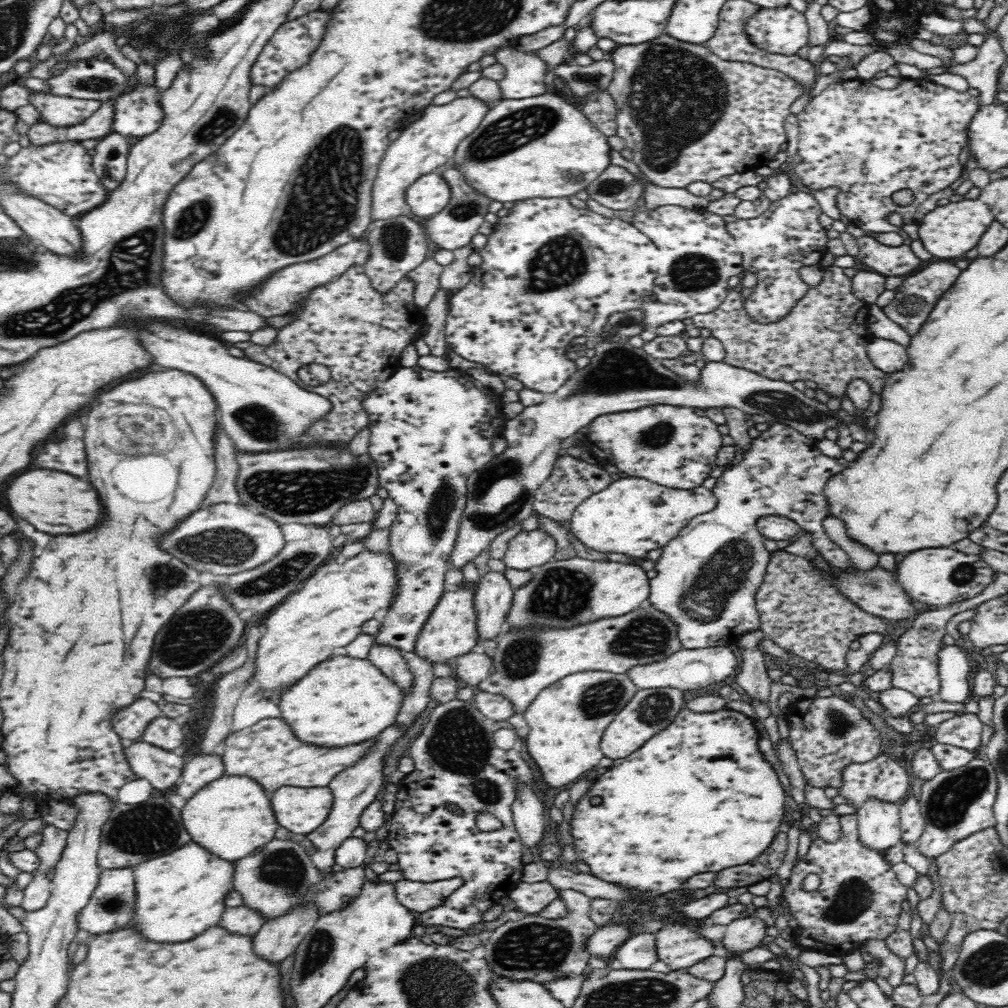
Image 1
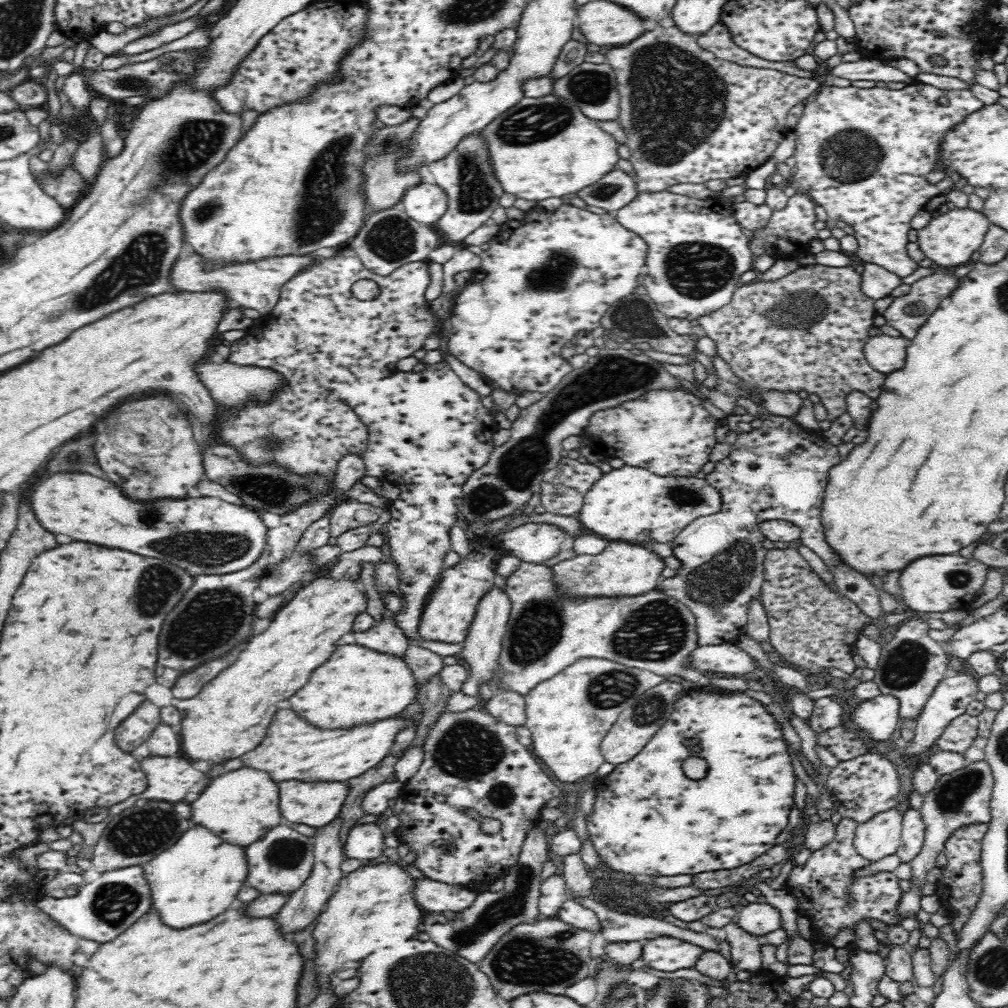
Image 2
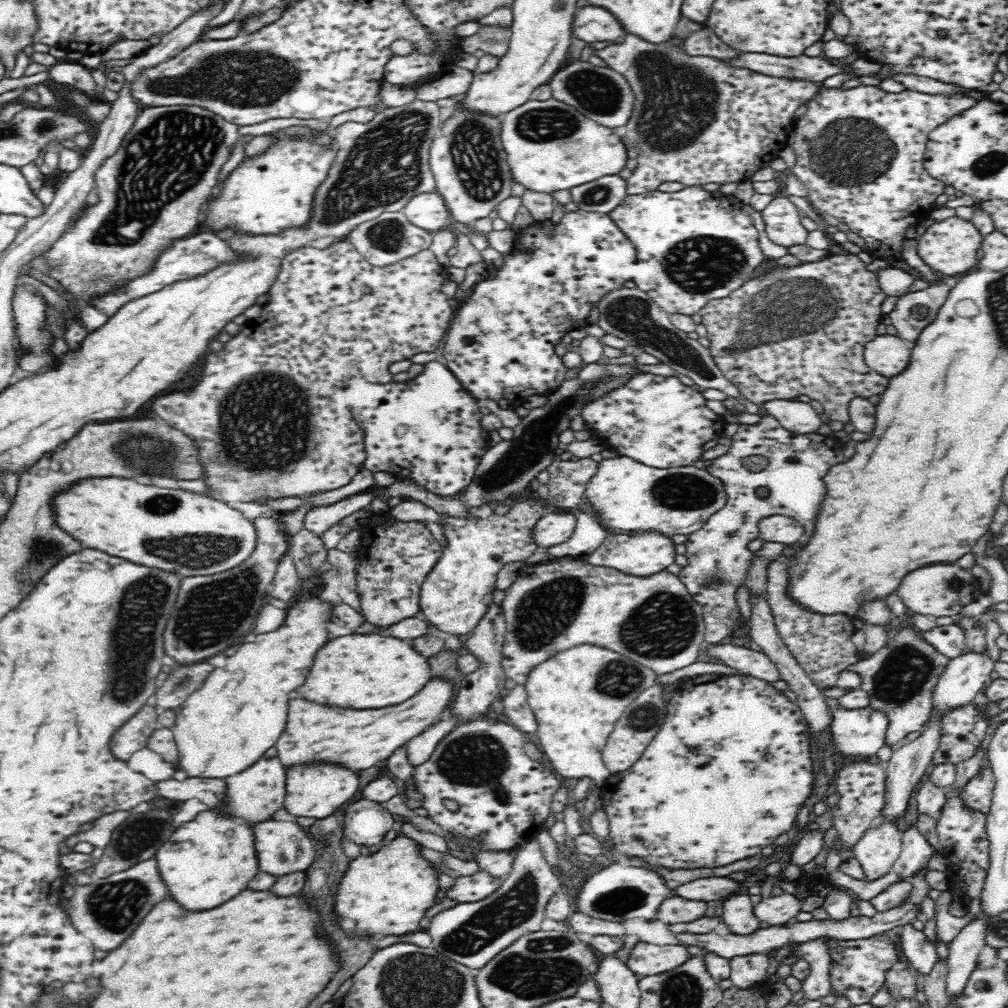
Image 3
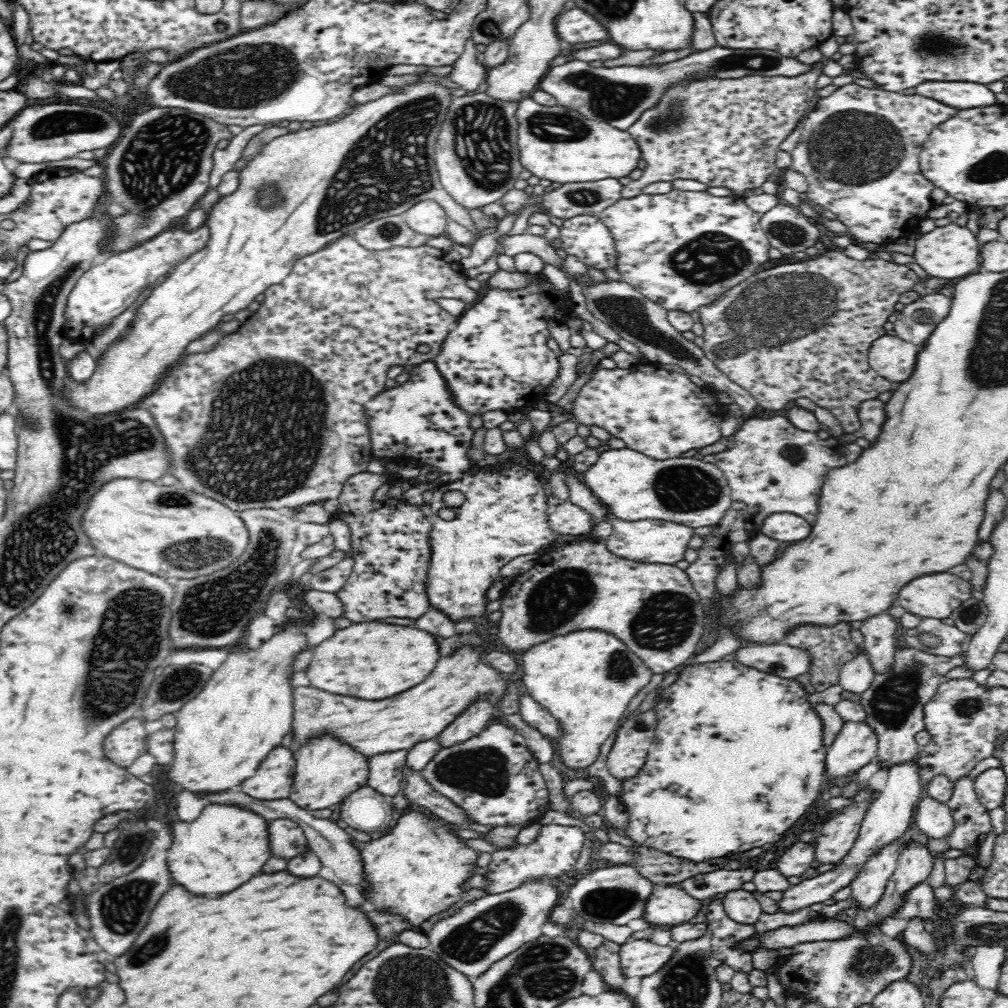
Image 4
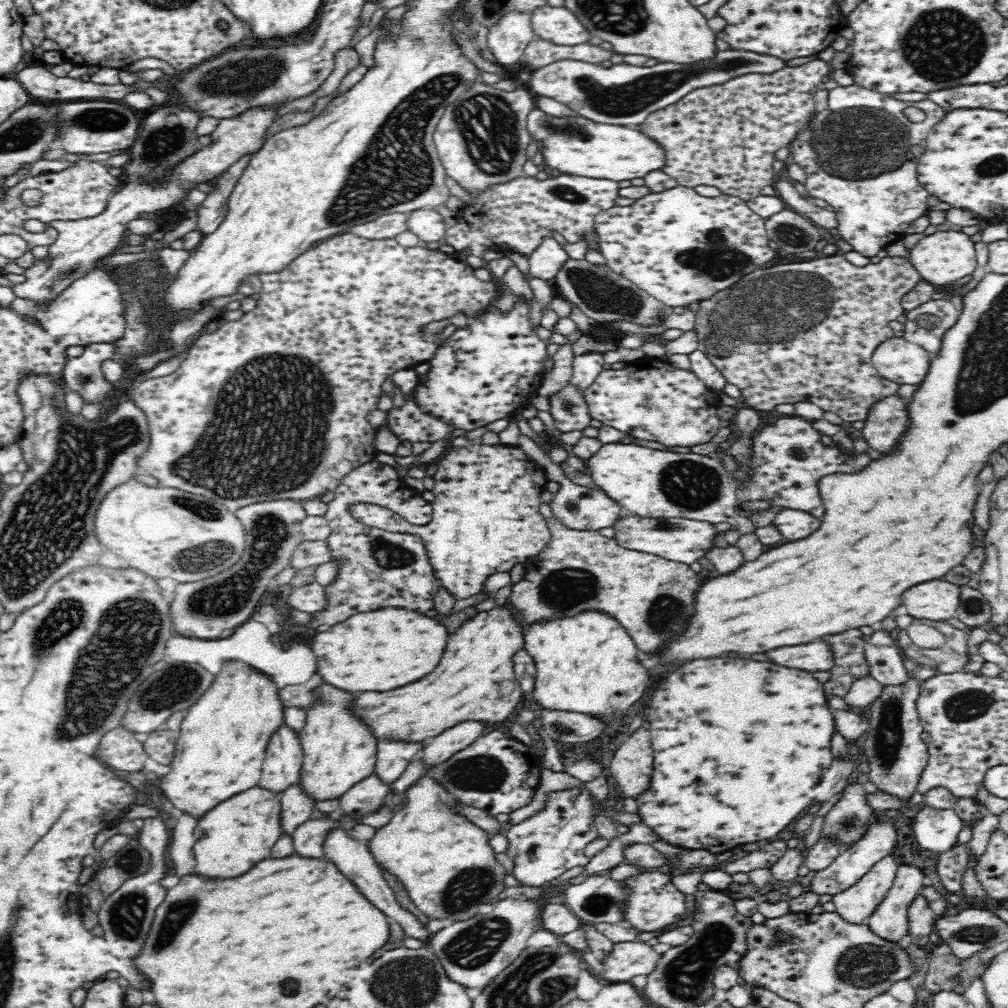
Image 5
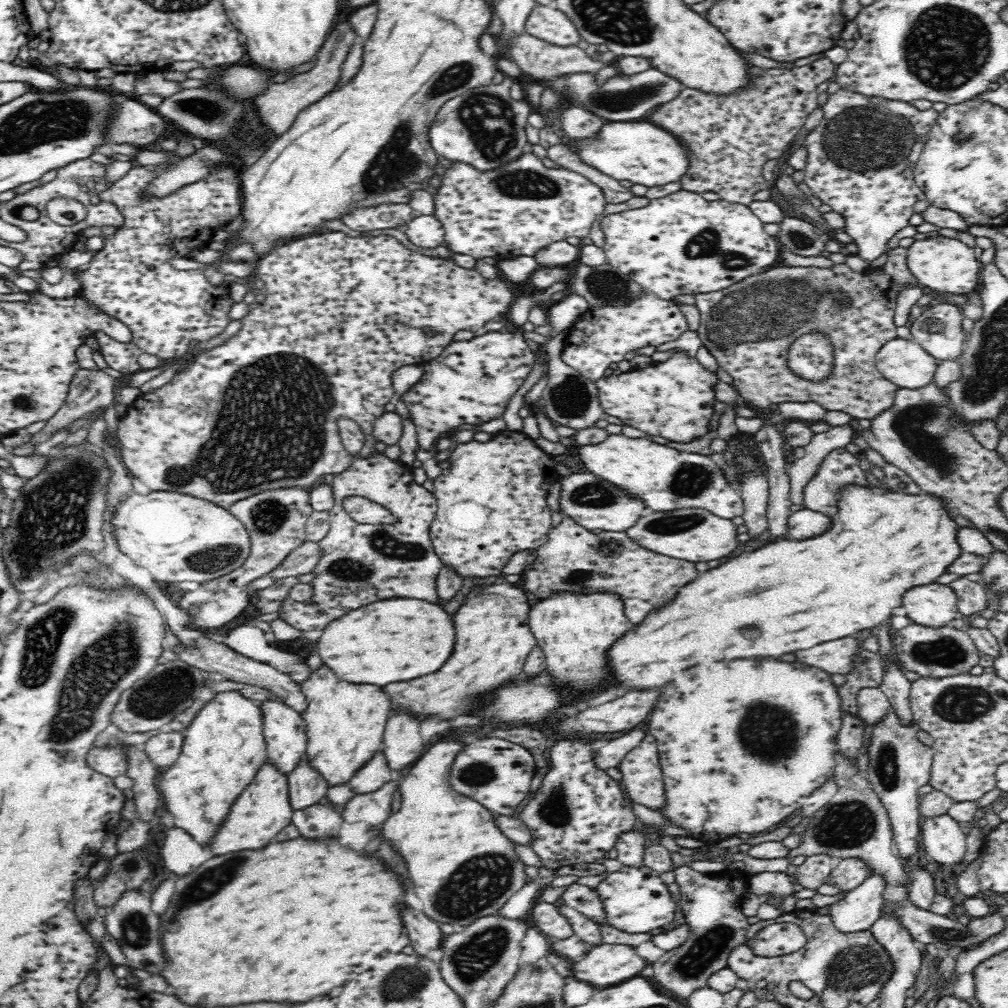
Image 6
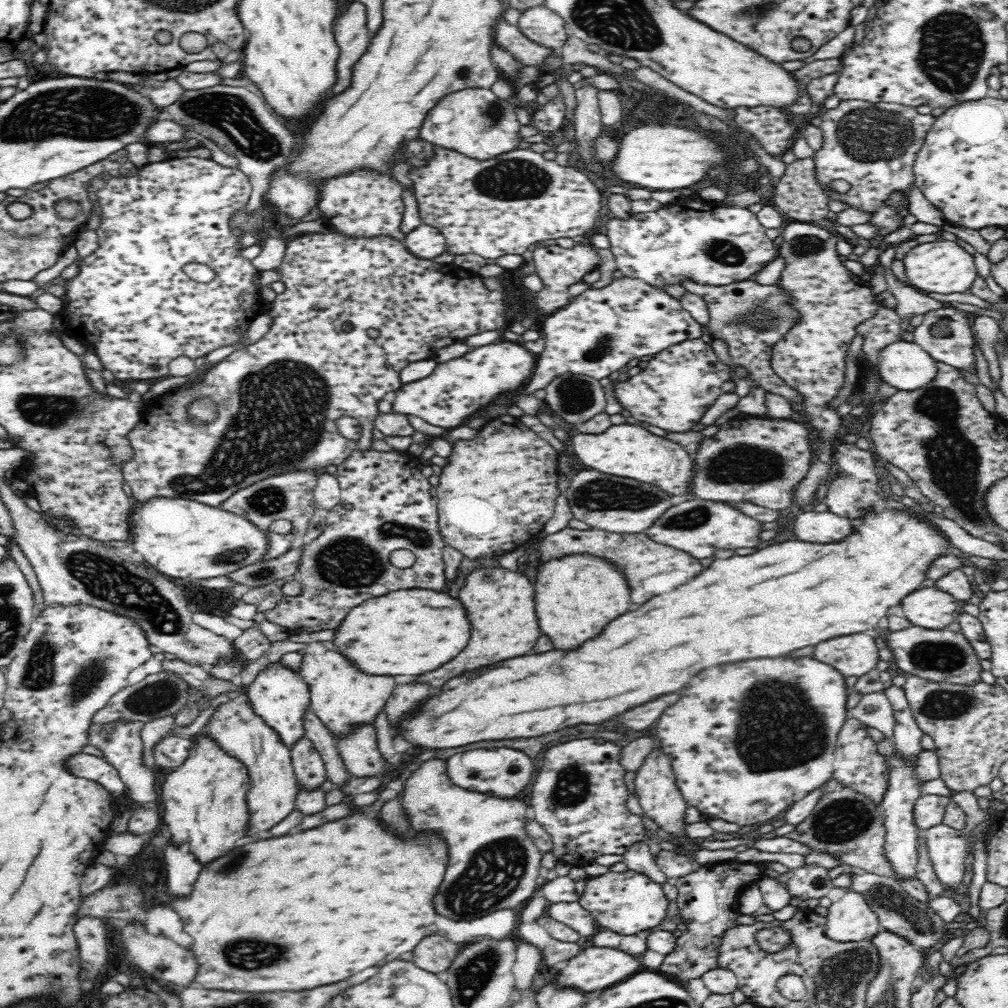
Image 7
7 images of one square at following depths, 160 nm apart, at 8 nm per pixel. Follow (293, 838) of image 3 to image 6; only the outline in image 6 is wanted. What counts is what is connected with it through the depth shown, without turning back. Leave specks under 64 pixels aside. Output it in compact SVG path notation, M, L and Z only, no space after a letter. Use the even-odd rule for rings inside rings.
M307 754L300 758L294 770L287 774L289 799L293 810L320 802L330 788L328 781L311 765Z

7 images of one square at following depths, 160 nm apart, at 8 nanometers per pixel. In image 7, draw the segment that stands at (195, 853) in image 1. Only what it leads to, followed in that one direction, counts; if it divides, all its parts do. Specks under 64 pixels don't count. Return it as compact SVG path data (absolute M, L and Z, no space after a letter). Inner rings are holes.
M228 700L218 704L202 733L214 739L224 753L238 759L248 771L248 835L256 834L260 830L271 831L272 826L290 814L296 806L298 786L290 748L282 742L280 735L254 712L250 702Z

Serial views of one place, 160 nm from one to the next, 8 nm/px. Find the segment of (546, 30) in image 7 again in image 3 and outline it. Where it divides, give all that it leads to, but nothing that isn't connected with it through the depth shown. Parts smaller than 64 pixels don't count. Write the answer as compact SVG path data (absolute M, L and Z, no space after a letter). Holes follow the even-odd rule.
M580 4L572 20L571 36L584 42L622 41L622 26L614 15L602 7Z

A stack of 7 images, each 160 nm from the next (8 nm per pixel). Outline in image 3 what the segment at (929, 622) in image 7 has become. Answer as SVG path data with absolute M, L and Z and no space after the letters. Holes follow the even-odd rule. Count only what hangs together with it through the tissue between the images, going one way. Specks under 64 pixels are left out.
M938 563L934 566L914 570L912 574L904 576L904 582L898 588L898 596L906 605L908 612L934 618L946 616L956 618L963 607L979 600L982 597L982 592L970 571L962 570L952 563Z

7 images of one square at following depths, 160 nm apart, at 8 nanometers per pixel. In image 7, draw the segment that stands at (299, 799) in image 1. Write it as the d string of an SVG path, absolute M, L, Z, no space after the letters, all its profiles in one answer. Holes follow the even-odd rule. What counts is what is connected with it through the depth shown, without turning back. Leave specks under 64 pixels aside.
M335 649L322 653L302 652L299 673L310 688L310 710L331 730L336 737L346 734L352 722L374 722L376 714L388 702L396 682L390 676L370 676L358 670L344 654Z

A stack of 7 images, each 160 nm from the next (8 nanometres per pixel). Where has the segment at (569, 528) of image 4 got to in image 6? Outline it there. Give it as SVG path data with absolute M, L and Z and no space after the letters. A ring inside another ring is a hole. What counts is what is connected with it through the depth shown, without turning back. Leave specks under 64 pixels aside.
M578 472L560 477L561 493L559 508L566 516L573 518L580 526L588 530L626 532L642 516L650 512L649 506L637 496L596 476L594 473Z

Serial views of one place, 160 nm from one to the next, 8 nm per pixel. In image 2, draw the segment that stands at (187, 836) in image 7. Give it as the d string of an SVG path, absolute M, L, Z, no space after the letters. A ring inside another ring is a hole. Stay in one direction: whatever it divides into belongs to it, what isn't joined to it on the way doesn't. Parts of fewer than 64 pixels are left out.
M318 578L310 584L294 592L294 598L276 614L270 628L258 636L254 636L248 646L238 654L238 660L224 668L220 674L215 673L210 682L206 682L200 693L187 700L172 700L172 706L180 711L180 722L177 733L180 736L182 754L188 760L202 760L208 766L223 765L234 759L241 759L246 753L251 753L263 742L268 727L271 725L275 714L280 710L278 704L289 700L300 688L304 687L312 674L312 670L318 668L322 662L326 662L334 649L338 638L344 632L352 631L354 618L366 610L367 597L364 590L358 589L360 581L330 580Z

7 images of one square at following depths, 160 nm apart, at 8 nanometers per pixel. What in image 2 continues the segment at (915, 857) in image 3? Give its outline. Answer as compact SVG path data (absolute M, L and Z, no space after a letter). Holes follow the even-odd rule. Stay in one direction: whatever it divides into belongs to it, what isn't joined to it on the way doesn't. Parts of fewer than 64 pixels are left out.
M907 806L903 809L903 812L901 844L897 848L896 855L898 855L900 863L909 864L924 847L925 824L920 811Z

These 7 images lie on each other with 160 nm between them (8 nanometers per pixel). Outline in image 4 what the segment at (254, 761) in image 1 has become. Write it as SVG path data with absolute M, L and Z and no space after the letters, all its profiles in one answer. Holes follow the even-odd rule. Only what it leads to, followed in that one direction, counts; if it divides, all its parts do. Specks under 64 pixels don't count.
M494 642L483 643L464 644L464 646L456 648L454 652L450 652L448 656L440 656L434 670L428 674L424 682L420 682L416 687L410 688L402 694L396 694L392 698L384 698L378 700L378 702L347 695L331 694L316 689L310 684L309 686L293 688L293 723L291 726L294 737L291 748L296 748L297 744L304 744L308 738L312 738L318 732L322 734L325 730L325 732L335 734L342 742L347 742L354 747L354 750L361 752L364 756L371 757L374 754L411 749L419 742L436 739L459 714L462 714L474 702L484 700L494 705L495 708L499 708L499 701L505 696L510 677L508 673L496 670L495 666L490 666L483 660L486 653L496 651L500 647L496 646Z

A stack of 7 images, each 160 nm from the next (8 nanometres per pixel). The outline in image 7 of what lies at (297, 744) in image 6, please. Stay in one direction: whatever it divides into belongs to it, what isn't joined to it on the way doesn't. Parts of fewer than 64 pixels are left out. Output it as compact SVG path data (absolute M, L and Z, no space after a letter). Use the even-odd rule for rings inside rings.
M280 660L271 662L258 672L247 691L248 702L251 703L254 712L280 735L288 748L304 736L304 715L310 711L309 704L312 699L308 683L298 669L284 665Z

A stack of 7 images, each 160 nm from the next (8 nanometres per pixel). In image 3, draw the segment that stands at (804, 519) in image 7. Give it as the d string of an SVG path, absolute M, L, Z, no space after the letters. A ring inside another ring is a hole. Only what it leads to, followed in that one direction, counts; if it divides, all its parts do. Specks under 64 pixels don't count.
M772 515L759 522L759 533L759 537L768 542L794 544L804 536L804 526L794 518Z

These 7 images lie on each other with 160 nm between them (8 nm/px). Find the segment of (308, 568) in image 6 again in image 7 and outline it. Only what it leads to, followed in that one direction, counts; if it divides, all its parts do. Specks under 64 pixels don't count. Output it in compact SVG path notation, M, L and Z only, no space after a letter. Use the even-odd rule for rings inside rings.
M290 549L277 558L262 559L255 564L244 566L244 568L240 568L226 577L250 590L271 583L282 583L287 579L292 579L298 571L300 558L300 550Z

